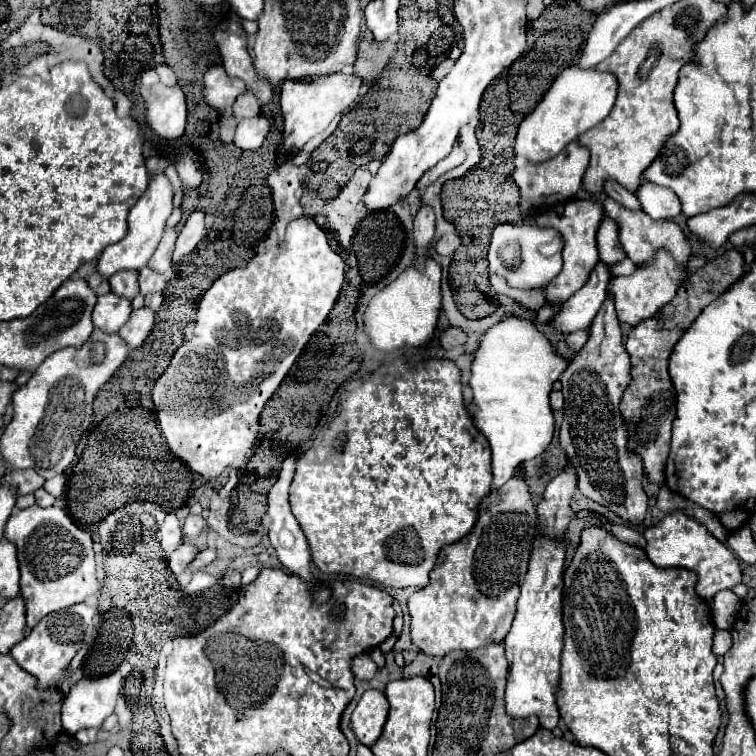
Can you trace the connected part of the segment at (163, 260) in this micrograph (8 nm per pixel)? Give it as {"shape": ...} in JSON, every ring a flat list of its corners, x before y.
{"shape":[[167,229,167,231,163,233,163,239,161,239,157,251,155,251,153,257,149,259,151,269,155,269,155,271,159,271,159,273,169,271,169,267,171,267,171,263,173,263,173,261,171,261,171,255,173,255,175,239,177,239,177,231,175,231,175,229]]}

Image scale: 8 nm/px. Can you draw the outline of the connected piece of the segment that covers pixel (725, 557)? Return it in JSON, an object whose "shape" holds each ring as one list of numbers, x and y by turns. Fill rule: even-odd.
{"shape":[[683,511,669,513,659,525,649,527,643,537,647,541,645,553,651,563,657,567,683,567,697,573,695,591,707,601,713,599,717,591,731,589,733,585,741,583,741,569,735,555,723,543,719,543,703,525,687,517]]}

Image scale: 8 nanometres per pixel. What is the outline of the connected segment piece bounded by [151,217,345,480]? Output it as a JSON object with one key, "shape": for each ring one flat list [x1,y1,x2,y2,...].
{"shape":[[297,217,297,219,293,219,293,221,287,225,285,239,283,239,277,247,273,247,273,249,269,249,269,251,265,251,265,253,255,253,255,255,249,259,249,263,247,263,245,267,229,269,229,271,225,271,221,277,217,277,217,279,213,281,212,286,205,292,201,301,198,303,195,320,189,323,183,330,185,340,187,341,175,351,171,363,169,363,167,369,161,373,161,377,155,381,155,387,153,387,153,393,151,393,151,401,153,401,155,409,157,409,157,423,159,423,159,429,161,429,163,437,165,437,169,449,171,449,177,457,181,457,181,459,189,465,191,471,199,473,199,475,205,477,205,479,217,479,217,477,219,477,220,480,227,480,229,476,222,474,224,473,223,469,225,472,229,472,232,469,233,463,247,462,258,437,259,415,261,415,265,403,267,403,267,401,271,399,271,395,277,391,279,383,285,379,285,375,287,375,289,369,293,367,295,359,301,355,305,343,311,339,311,335,317,331,317,327,319,327,319,325,327,319,327,315,331,313,331,309,333,309,333,305,335,305,335,301,337,301,337,297,339,297,339,291,341,291,341,287,343,287,343,281,345,281,345,263,343,263,343,259,331,249,325,231,323,231,323,229,315,223,315,219,311,219,311,217]]}

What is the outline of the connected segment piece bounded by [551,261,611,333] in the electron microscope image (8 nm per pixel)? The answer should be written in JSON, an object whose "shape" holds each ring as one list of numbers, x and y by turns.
{"shape":[[599,261,591,271,589,281,575,295,571,295,569,301,563,303,559,313,551,319,551,327,561,333,573,333,589,327,607,297,605,287,609,279,611,273,607,269,607,263]]}

